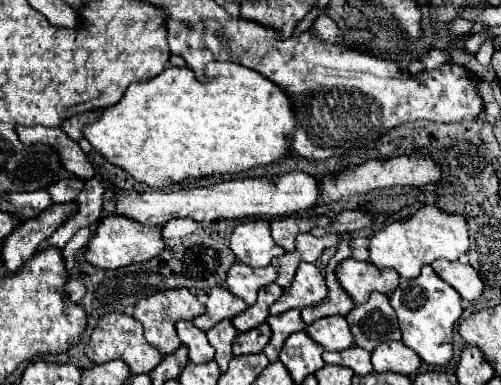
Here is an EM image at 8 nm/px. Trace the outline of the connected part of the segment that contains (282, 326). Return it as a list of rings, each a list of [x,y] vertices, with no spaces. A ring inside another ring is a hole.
[[[290,309],[290,311],[284,311],[282,315],[268,317],[268,325],[272,329],[272,339],[266,345],[264,353],[270,361],[278,361],[278,353],[280,353],[288,335],[306,329],[306,323],[300,317],[300,309]]]

